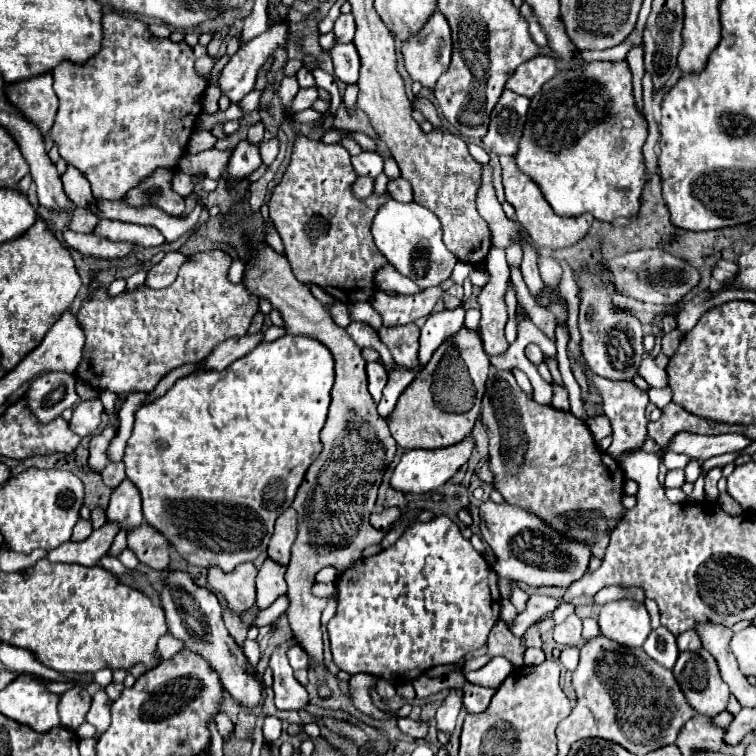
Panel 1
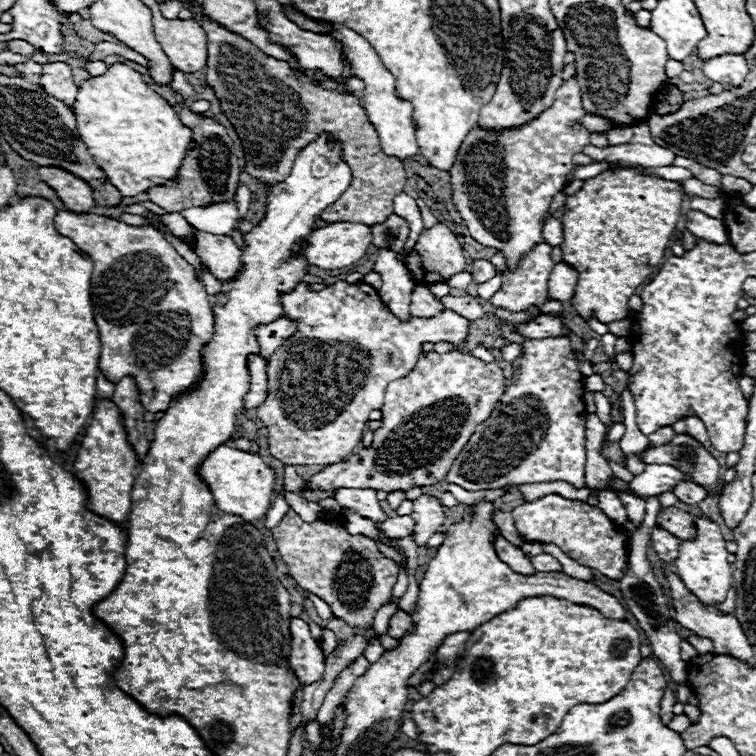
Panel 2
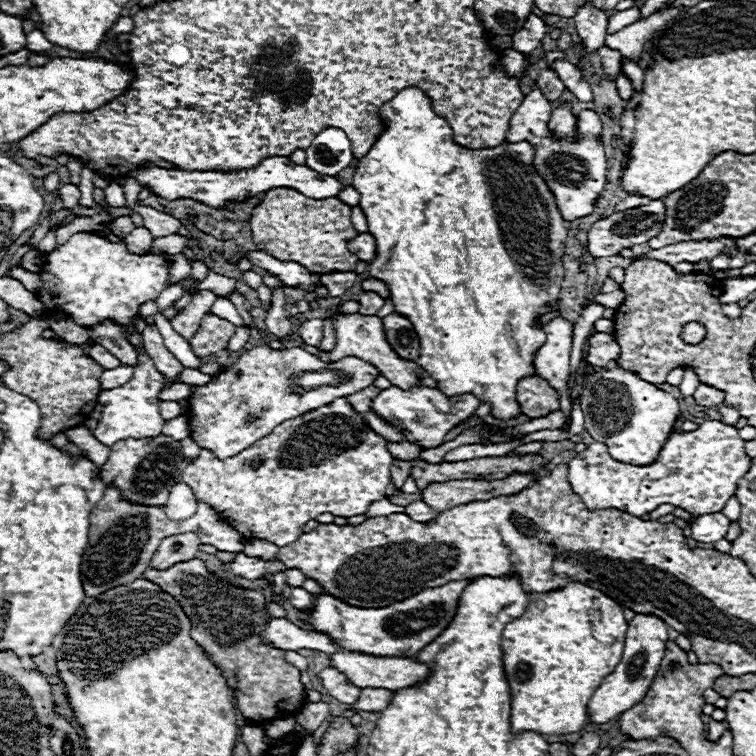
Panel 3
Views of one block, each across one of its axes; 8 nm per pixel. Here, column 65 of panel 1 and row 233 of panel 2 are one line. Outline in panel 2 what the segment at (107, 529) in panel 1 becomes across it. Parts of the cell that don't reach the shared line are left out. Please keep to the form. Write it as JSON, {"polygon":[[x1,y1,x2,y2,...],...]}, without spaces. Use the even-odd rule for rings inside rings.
{"polygon":[[548,216,542,234,544,234,546,244,560,246,562,244,562,222,558,218,554,218,554,216]]}

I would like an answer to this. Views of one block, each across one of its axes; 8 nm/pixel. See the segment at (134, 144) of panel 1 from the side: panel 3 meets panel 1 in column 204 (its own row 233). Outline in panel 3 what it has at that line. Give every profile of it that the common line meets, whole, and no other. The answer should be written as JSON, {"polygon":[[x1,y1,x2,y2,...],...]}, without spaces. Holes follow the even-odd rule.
{"polygon":[[78,232,70,236,64,246,58,246,44,256,40,280,42,290,36,296,44,304,46,314,64,312,84,328,110,318,126,330,130,318,138,314,140,304,156,300,166,288,164,282,168,280,168,262,166,258,154,254,130,254,124,242,116,244,104,240,102,244,102,238,96,234]]}

